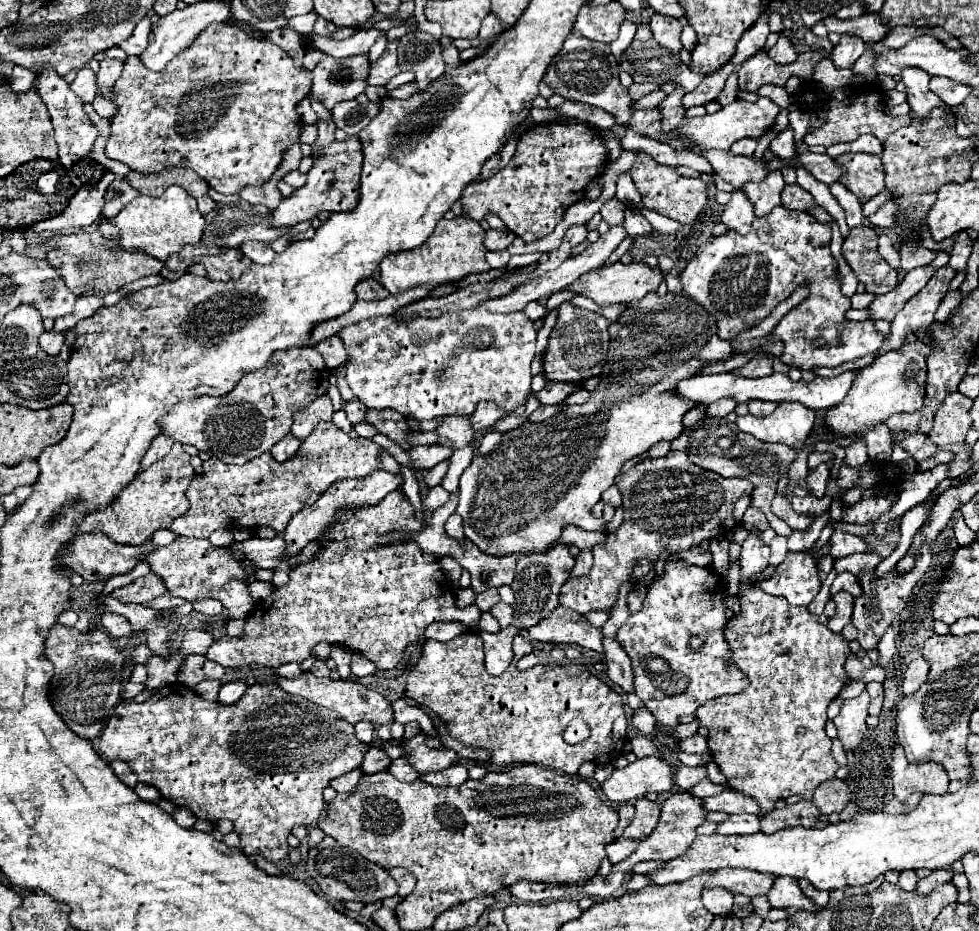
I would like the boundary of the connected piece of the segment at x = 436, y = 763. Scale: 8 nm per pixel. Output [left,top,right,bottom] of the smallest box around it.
[404,736,460,772]

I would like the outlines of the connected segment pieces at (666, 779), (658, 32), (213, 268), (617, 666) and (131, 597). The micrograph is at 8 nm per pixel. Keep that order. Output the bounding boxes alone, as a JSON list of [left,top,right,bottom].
[[600,758,672,802],[650,14,682,54],[204,250,252,280],[602,638,634,692],[112,572,166,604]]

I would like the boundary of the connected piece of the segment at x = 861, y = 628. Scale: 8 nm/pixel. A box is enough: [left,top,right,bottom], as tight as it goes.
[852,546,932,650]

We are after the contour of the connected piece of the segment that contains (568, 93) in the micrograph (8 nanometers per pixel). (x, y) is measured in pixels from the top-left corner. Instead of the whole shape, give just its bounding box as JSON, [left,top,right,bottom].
[544,30,684,152]

